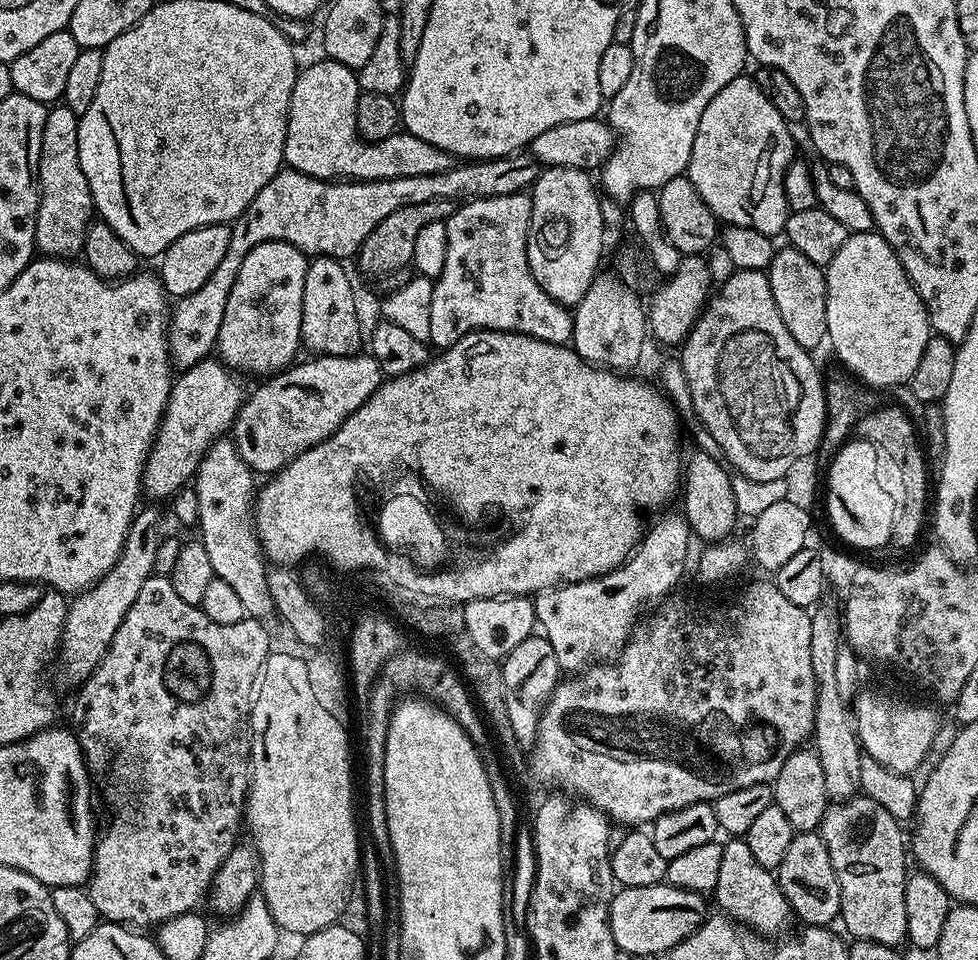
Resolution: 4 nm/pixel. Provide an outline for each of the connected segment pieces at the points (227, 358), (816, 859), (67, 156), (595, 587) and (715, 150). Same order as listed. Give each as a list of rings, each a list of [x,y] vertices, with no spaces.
[[[284,240],[262,242],[262,246],[254,246],[254,250],[242,258],[238,278],[234,278],[234,290],[230,290],[230,299],[226,302],[226,314],[222,314],[222,330],[218,330],[216,339],[219,359],[233,372],[253,372],[260,376],[256,378],[267,378],[283,372],[297,359],[296,351],[302,348],[302,286],[306,286],[308,262],[309,257]]]
[[[819,831],[797,832],[774,875],[795,919],[797,916],[808,926],[828,926],[833,923],[832,919],[835,921],[839,917],[838,878],[834,866],[830,866],[830,850],[826,850],[826,842],[822,842]]]
[[[60,102],[48,108],[46,126],[42,126],[42,150],[38,158],[40,179],[40,205],[36,219],[36,247],[48,258],[76,258],[84,251],[86,230],[94,216],[90,186],[86,174],[82,174],[82,162],[78,162],[78,126],[80,118]]]
[[[679,511],[667,512],[657,515],[653,519],[657,520],[647,525],[640,543],[619,568],[610,570],[604,576],[596,576],[593,580],[562,584],[558,588],[548,588],[544,592],[535,593],[536,623],[539,631],[550,642],[550,646],[554,646],[561,673],[579,674],[593,662],[608,662],[619,657],[620,651],[633,635],[632,627],[635,626],[640,611],[647,604],[659,605],[675,589],[672,587],[683,578],[684,567],[688,564],[690,529],[688,521]]]
[[[741,74],[735,76],[726,86],[722,86],[722,90],[718,90],[718,94],[714,94],[714,98],[710,98],[710,106],[706,106],[706,110],[702,110],[702,118],[698,122],[698,134],[694,138],[694,146],[690,154],[686,175],[689,182],[694,186],[694,190],[698,190],[698,194],[702,194],[704,201],[714,209],[717,221],[723,222],[728,226],[737,224],[738,226],[761,230],[783,229],[784,223],[788,221],[790,215],[786,194],[784,193],[784,173],[794,159],[792,132],[788,128],[791,128],[789,121],[784,120],[782,114],[778,114],[778,110],[774,110],[774,102],[770,102],[770,98],[766,98],[766,94],[762,94],[762,90],[757,86],[755,79],[751,75]]]

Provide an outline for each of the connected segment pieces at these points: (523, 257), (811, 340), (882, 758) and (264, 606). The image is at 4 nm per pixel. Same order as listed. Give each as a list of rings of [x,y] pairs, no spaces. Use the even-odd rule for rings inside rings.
[[[527,191],[506,194],[505,196],[491,196],[481,200],[469,200],[461,203],[456,211],[448,217],[446,221],[446,266],[442,266],[442,274],[433,283],[434,298],[430,306],[430,341],[433,345],[437,344],[437,349],[443,350],[449,348],[454,342],[458,342],[466,334],[471,332],[517,332],[526,334],[530,338],[538,338],[542,342],[551,344],[567,345],[572,338],[572,312],[566,310],[565,305],[560,304],[534,278],[530,270],[528,261],[528,227],[532,217],[532,197]]]
[[[784,246],[781,252],[780,249],[773,251],[772,261],[766,271],[778,314],[782,314],[782,322],[786,322],[786,330],[790,330],[794,342],[809,350],[815,350],[820,343],[823,345],[828,334],[825,269],[810,262],[810,258],[806,258],[806,254],[802,254],[797,248]]]
[[[861,691],[854,700],[854,723],[861,749],[873,756],[892,772],[912,774],[923,762],[936,740],[940,720],[932,708],[924,704],[903,704],[900,700],[887,700],[872,692]]]
[[[231,439],[216,440],[198,466],[194,487],[198,498],[198,539],[206,546],[215,579],[227,582],[238,593],[245,613],[252,618],[272,616],[274,609],[266,571],[266,557],[256,537],[254,505],[258,495],[257,477],[242,462]]]

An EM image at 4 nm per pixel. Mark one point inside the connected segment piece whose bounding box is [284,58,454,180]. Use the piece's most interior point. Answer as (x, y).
(322, 141)

